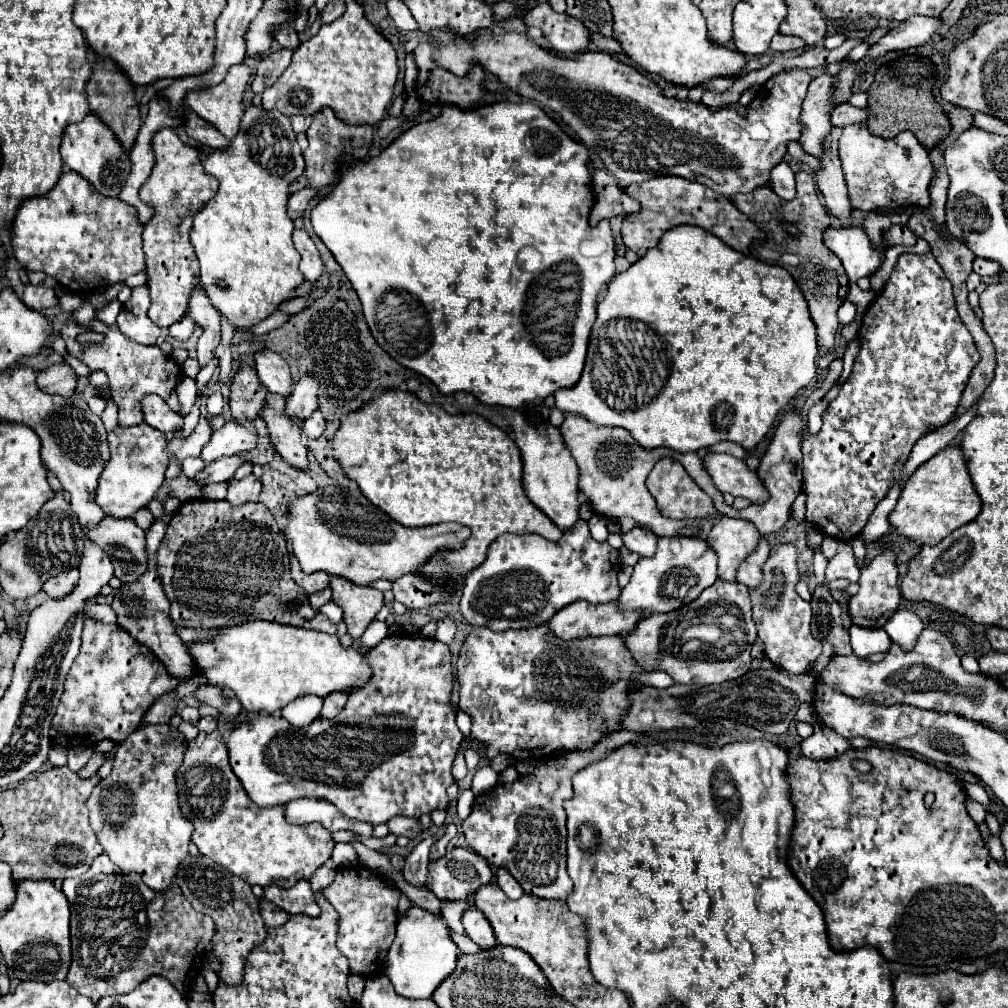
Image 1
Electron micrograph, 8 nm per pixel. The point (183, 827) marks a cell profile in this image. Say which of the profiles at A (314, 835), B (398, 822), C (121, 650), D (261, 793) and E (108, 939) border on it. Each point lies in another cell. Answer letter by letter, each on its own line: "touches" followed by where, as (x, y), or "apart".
A: touches (177, 794)
B: apart
C: touches (127, 737)
D: apart
E: touches (136, 873)

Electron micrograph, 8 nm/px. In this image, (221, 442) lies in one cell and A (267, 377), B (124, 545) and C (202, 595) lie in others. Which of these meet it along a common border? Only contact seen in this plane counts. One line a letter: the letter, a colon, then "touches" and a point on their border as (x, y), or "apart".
A: apart
B: apart
C: apart

